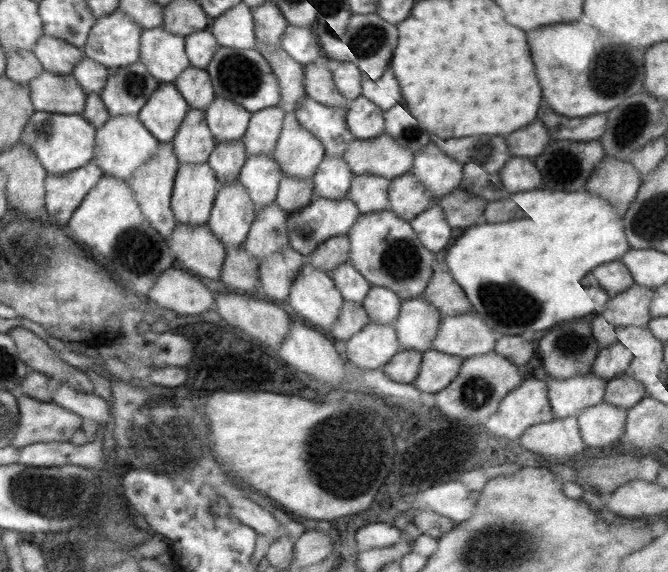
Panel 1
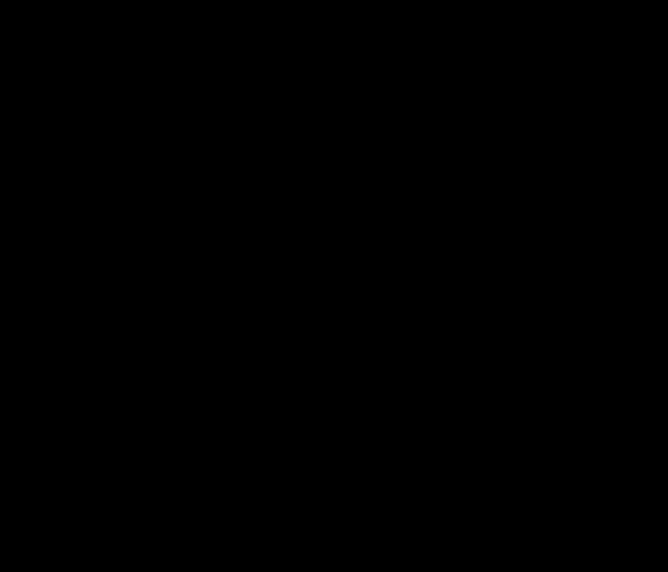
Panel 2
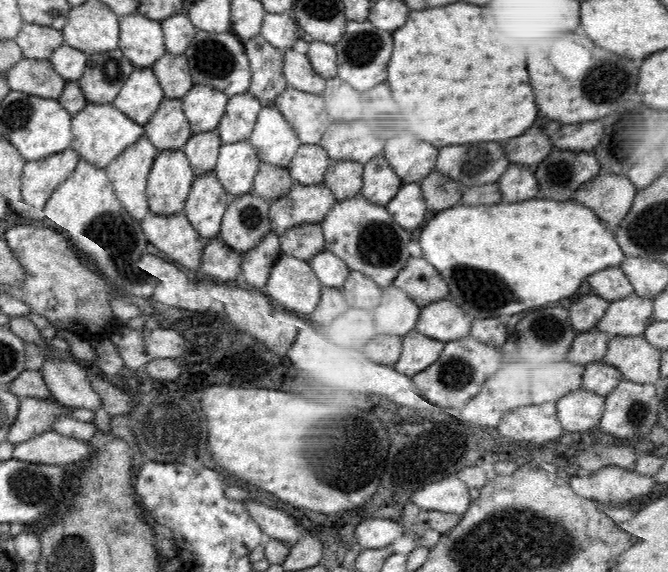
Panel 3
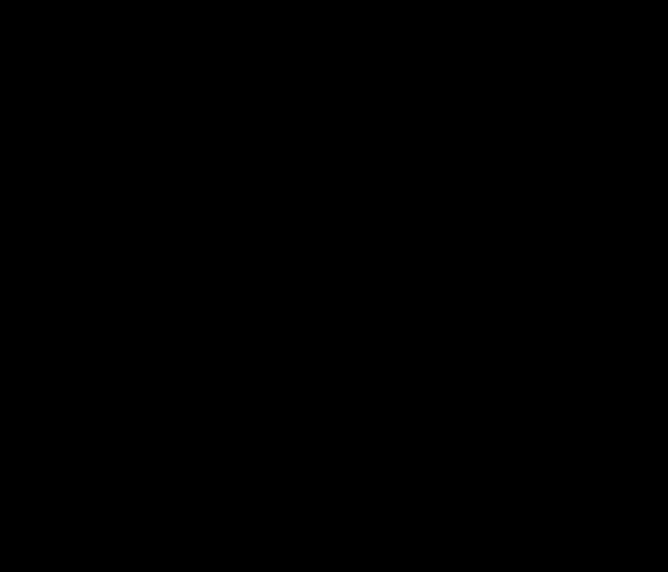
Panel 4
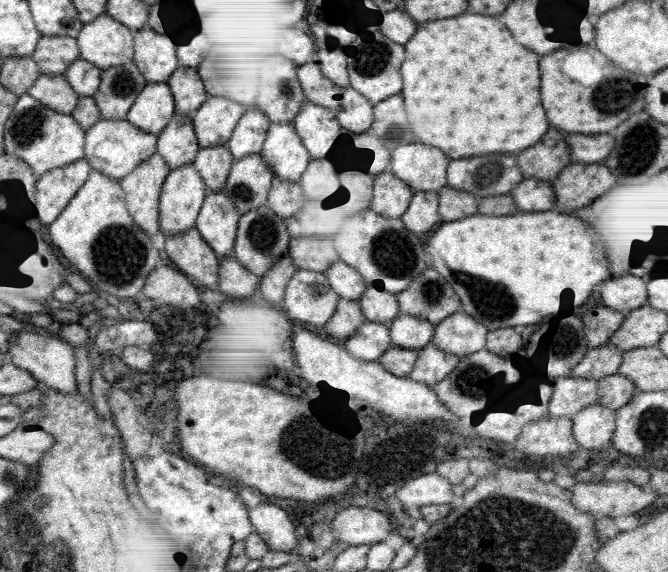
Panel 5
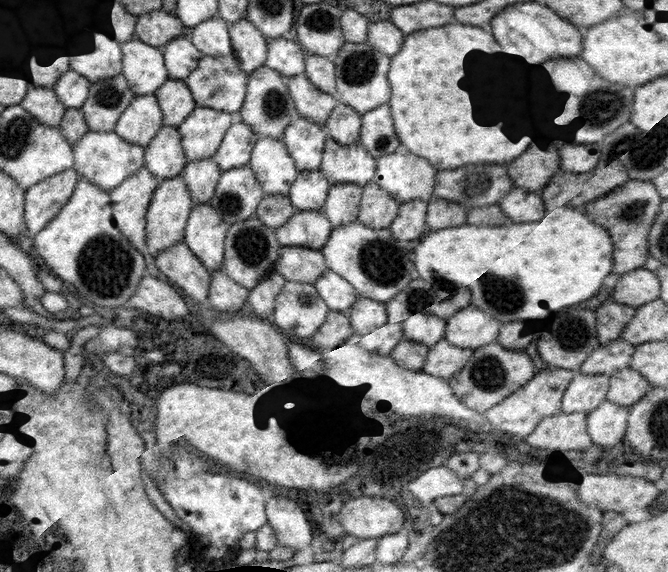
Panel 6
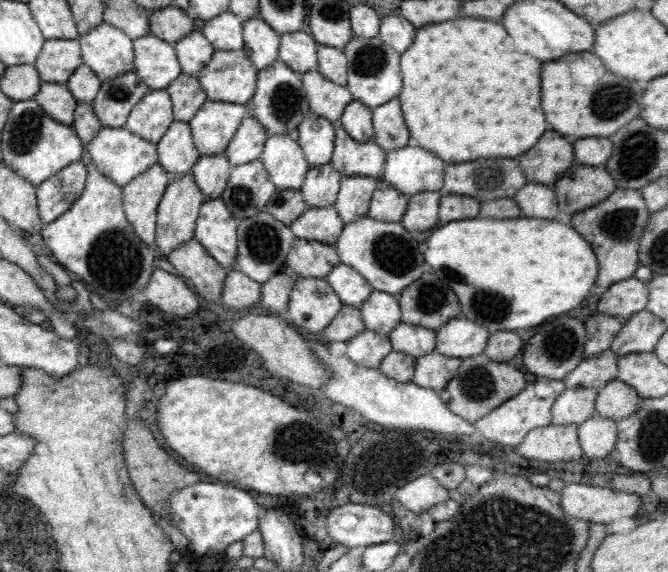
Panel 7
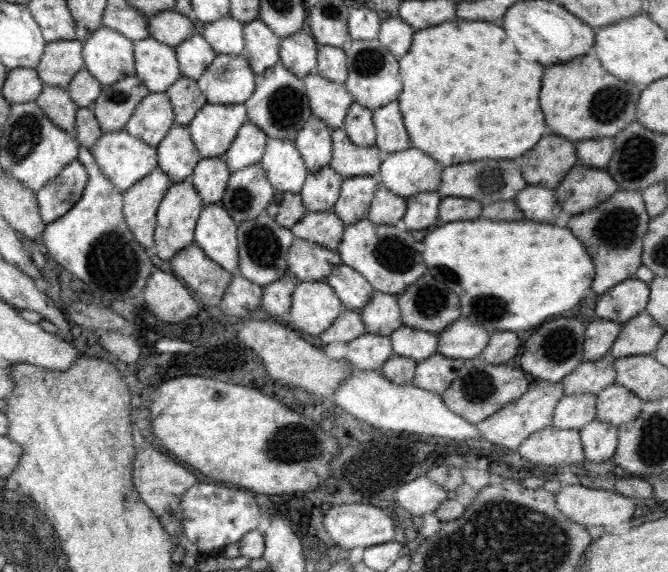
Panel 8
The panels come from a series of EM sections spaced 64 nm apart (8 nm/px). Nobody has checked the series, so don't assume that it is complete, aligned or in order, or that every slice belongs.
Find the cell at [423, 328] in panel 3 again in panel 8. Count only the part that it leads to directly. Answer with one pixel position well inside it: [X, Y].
[461, 340]

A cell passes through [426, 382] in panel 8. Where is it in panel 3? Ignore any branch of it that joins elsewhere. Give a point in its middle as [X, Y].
[419, 353]

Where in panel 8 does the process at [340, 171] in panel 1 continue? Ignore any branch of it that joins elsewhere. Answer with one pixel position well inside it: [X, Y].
[321, 191]

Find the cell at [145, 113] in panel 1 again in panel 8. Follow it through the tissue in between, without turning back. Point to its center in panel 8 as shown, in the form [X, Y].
[152, 119]

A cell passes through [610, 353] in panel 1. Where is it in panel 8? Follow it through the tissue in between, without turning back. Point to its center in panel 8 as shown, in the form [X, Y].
[590, 377]

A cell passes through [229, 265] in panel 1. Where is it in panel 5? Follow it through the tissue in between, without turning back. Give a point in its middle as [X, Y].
[234, 281]

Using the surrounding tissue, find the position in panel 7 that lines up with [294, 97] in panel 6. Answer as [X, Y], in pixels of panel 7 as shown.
[306, 89]

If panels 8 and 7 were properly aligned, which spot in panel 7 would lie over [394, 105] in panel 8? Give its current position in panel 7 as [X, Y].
[394, 105]

